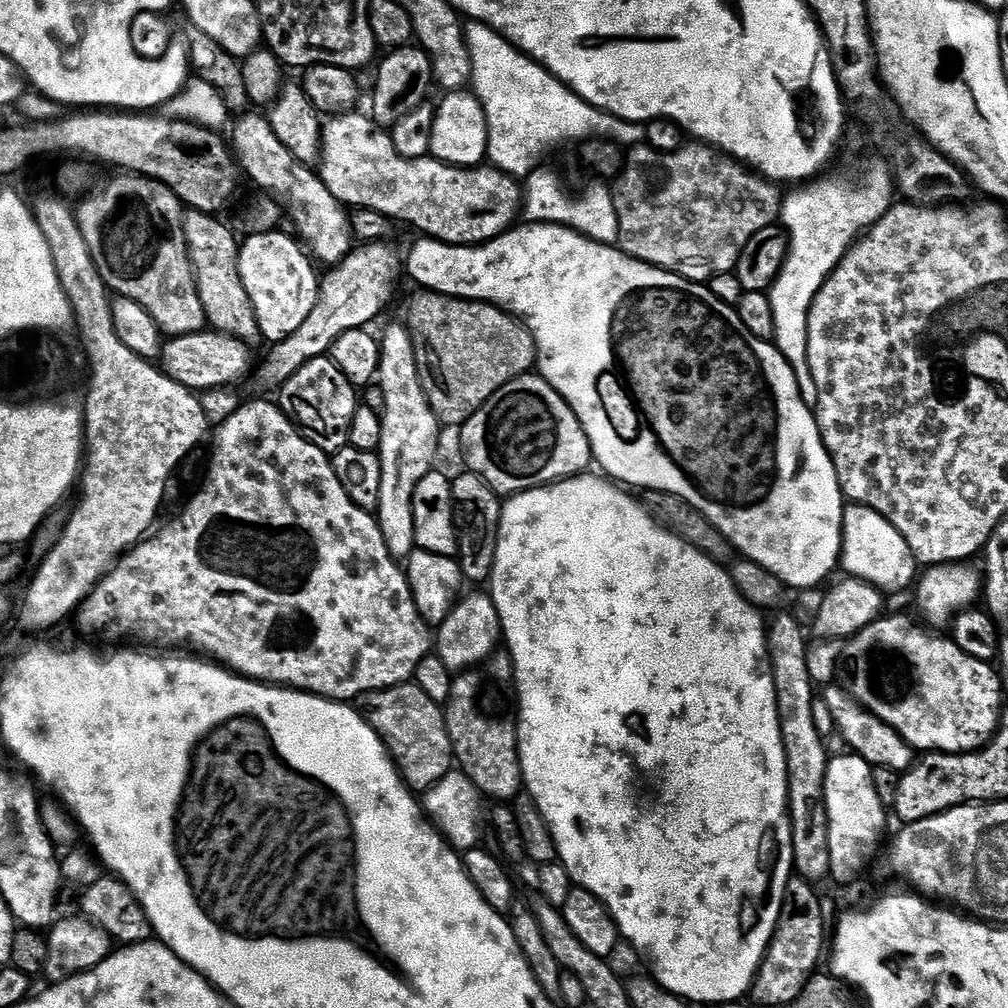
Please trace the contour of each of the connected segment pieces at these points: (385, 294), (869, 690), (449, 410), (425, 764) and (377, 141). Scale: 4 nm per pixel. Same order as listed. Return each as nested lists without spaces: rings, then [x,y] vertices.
[[[368,242],[351,251],[343,261],[331,269],[332,272],[320,281],[318,302],[310,310],[310,318],[290,334],[290,338],[271,345],[272,353],[264,364],[264,376],[275,386],[283,386],[306,362],[319,356],[328,356],[334,342],[346,334],[346,330],[368,328],[371,320],[387,306],[392,298],[392,288],[400,272],[402,260],[384,242]]]
[[[881,615],[861,632],[849,636],[840,649],[836,680],[870,714],[898,730],[902,739],[920,754],[929,752],[974,752],[996,735],[1000,726],[1000,680],[997,669],[987,660],[974,658],[947,635],[927,632],[908,616]]]
[[[427,290],[419,294],[421,296],[413,302],[406,322],[416,347],[421,386],[424,387],[429,404],[441,425],[463,426],[495,392],[502,390],[502,386],[506,386],[514,378],[529,375],[537,367],[536,339],[532,337],[532,332],[523,320],[495,304],[485,304],[482,300],[463,300],[457,296],[443,296]]]
[[[415,682],[367,692],[362,698],[362,704],[368,723],[384,741],[409,788],[433,788],[446,773],[453,771],[453,746],[445,709],[429,698]]]
[[[348,110],[343,114],[336,114],[332,121],[325,123],[322,128],[322,143],[320,145],[320,158],[318,161],[318,175],[320,180],[326,186],[326,190],[330,190],[330,194],[334,194],[334,198],[338,198],[340,203],[347,206],[349,209],[369,208],[370,210],[378,210],[384,216],[391,216],[393,221],[400,222],[405,220],[408,224],[413,224],[414,227],[428,238],[435,238],[446,242],[447,244],[484,244],[488,240],[492,240],[495,236],[500,236],[508,231],[517,223],[518,217],[522,212],[522,188],[518,183],[517,177],[507,176],[504,172],[498,171],[491,166],[477,166],[475,168],[455,168],[453,164],[443,164],[441,160],[432,159],[431,155],[423,156],[417,160],[410,158],[402,158],[398,154],[398,150],[394,150],[394,142],[391,135],[387,131],[376,132],[377,121],[371,115],[359,116],[356,110]]]

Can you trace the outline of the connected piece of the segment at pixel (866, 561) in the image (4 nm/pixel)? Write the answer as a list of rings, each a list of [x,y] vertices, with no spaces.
[[[849,503],[844,510],[844,547],[842,549],[842,568],[852,578],[866,580],[887,593],[900,592],[903,588],[911,589],[917,579],[918,561],[916,556],[906,546],[906,538],[898,534],[898,530],[882,514],[878,514],[872,508],[861,504]]]

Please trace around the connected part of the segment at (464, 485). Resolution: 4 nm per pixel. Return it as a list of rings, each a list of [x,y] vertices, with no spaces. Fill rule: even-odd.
[[[466,471],[462,474],[458,475],[458,477],[451,480],[451,482],[452,482],[452,496],[456,500],[457,505],[462,506],[462,527],[459,529],[460,550],[458,553],[458,561],[460,563],[460,568],[463,572],[463,579],[468,582],[470,582],[470,580],[473,580],[473,582],[476,583],[473,585],[480,586],[480,583],[482,583],[483,580],[485,583],[485,582],[491,581],[491,579],[492,579],[492,571],[494,570],[494,558],[496,557],[496,547],[498,546],[498,530],[502,526],[502,512],[501,512],[501,516],[500,516],[501,497],[499,495],[497,495],[497,493],[493,492],[492,489],[488,487],[488,484],[486,483],[486,481],[484,481],[484,479],[482,477],[480,477],[480,475],[478,475],[478,473],[476,473],[476,472]]]

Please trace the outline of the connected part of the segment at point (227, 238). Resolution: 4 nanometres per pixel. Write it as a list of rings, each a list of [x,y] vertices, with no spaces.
[[[188,210],[184,213],[184,237],[192,259],[192,273],[196,276],[198,294],[202,298],[205,321],[215,331],[237,336],[245,342],[252,342],[260,336],[258,318],[242,286],[240,277],[240,244],[237,233],[224,224],[213,213]]]

